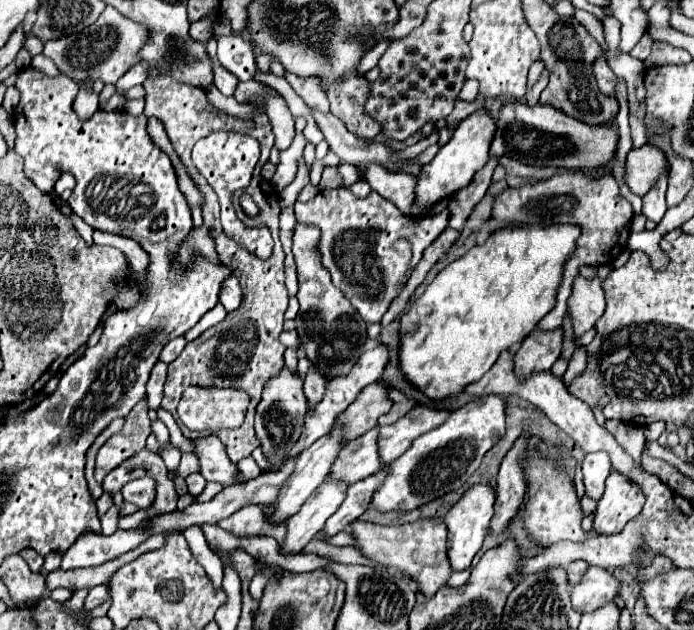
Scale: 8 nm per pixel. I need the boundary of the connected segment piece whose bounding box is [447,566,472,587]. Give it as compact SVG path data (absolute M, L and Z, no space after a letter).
M472 566L463 571L453 572L450 579L447 582L447 585L450 587L460 587L467 582L470 577Z

